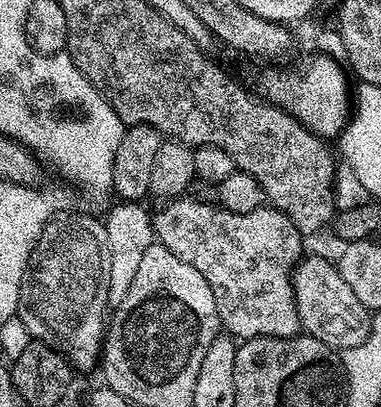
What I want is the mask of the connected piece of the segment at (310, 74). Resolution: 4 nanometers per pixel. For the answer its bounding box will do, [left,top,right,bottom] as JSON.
[262,54,352,138]

